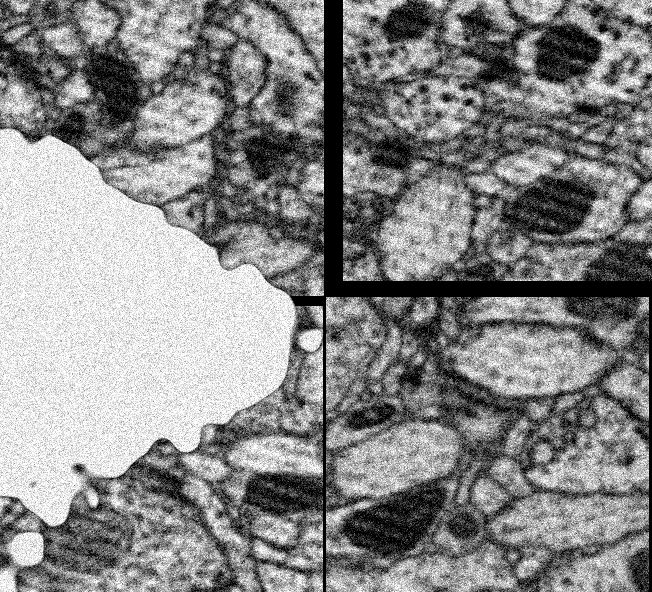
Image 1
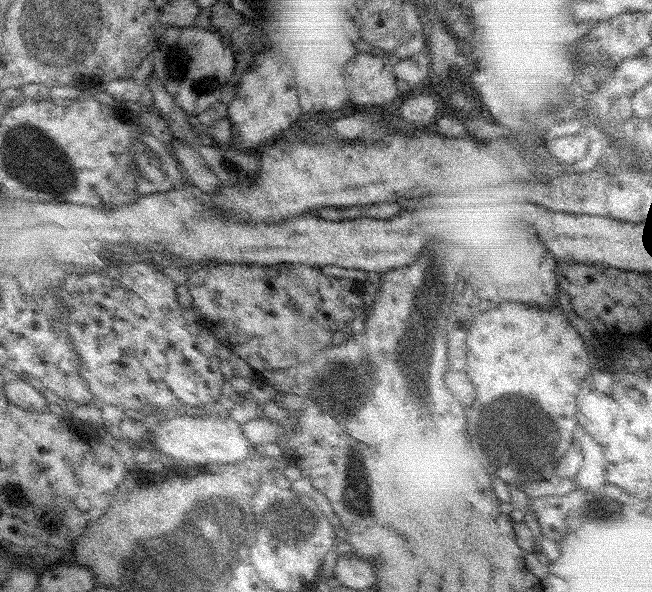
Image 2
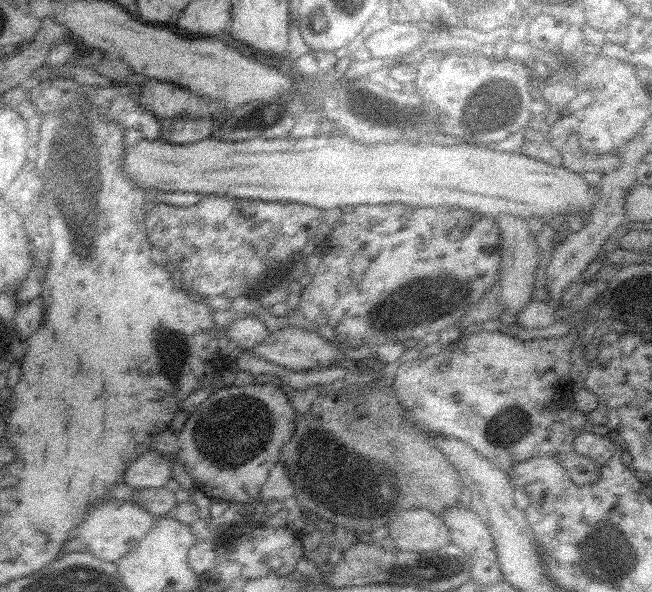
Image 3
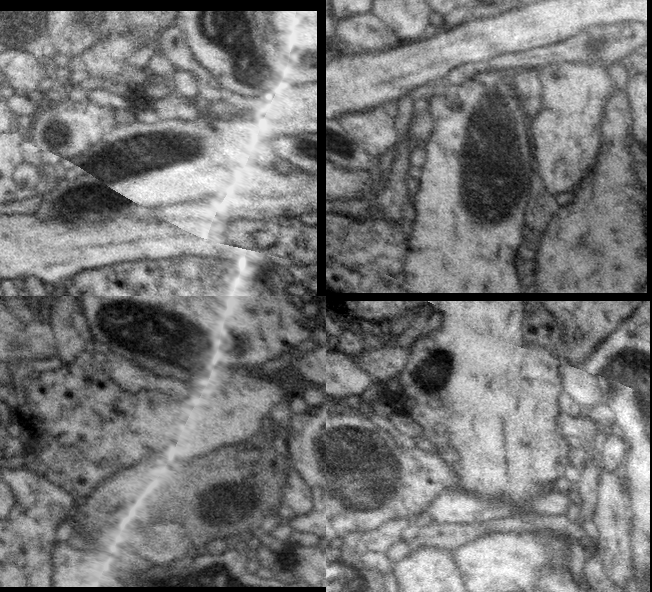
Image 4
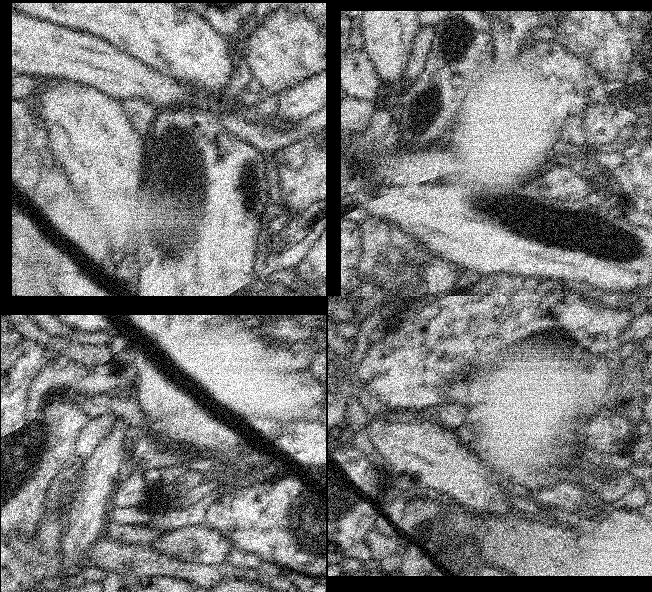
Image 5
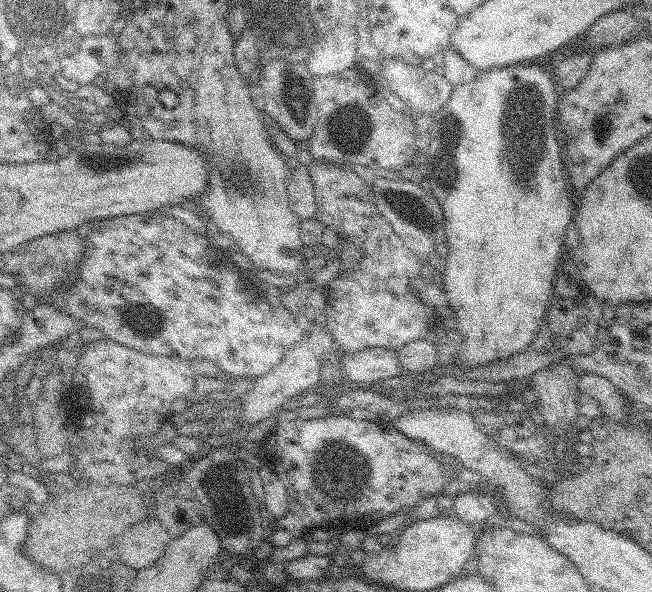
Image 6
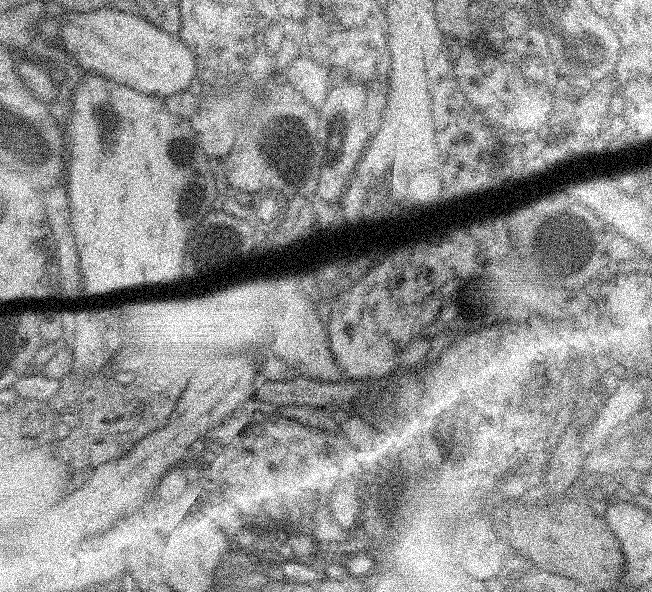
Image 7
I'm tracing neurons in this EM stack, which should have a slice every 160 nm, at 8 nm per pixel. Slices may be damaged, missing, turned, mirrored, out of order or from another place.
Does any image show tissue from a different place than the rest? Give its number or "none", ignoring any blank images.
1

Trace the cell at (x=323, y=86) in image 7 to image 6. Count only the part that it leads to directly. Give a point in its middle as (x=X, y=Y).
(x=335, y=52)

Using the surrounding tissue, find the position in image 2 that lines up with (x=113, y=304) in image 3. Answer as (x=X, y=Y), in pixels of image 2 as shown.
(x=391, y=386)

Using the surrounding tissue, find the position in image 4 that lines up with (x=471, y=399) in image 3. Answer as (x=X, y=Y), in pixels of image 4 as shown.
(x=111, y=429)

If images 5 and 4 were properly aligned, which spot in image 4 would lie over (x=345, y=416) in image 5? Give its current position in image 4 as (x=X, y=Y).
(x=324, y=372)

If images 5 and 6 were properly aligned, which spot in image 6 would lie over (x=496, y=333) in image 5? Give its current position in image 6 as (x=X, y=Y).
(x=154, y=294)

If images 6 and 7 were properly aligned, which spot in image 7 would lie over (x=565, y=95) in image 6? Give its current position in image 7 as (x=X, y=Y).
(x=67, y=120)

